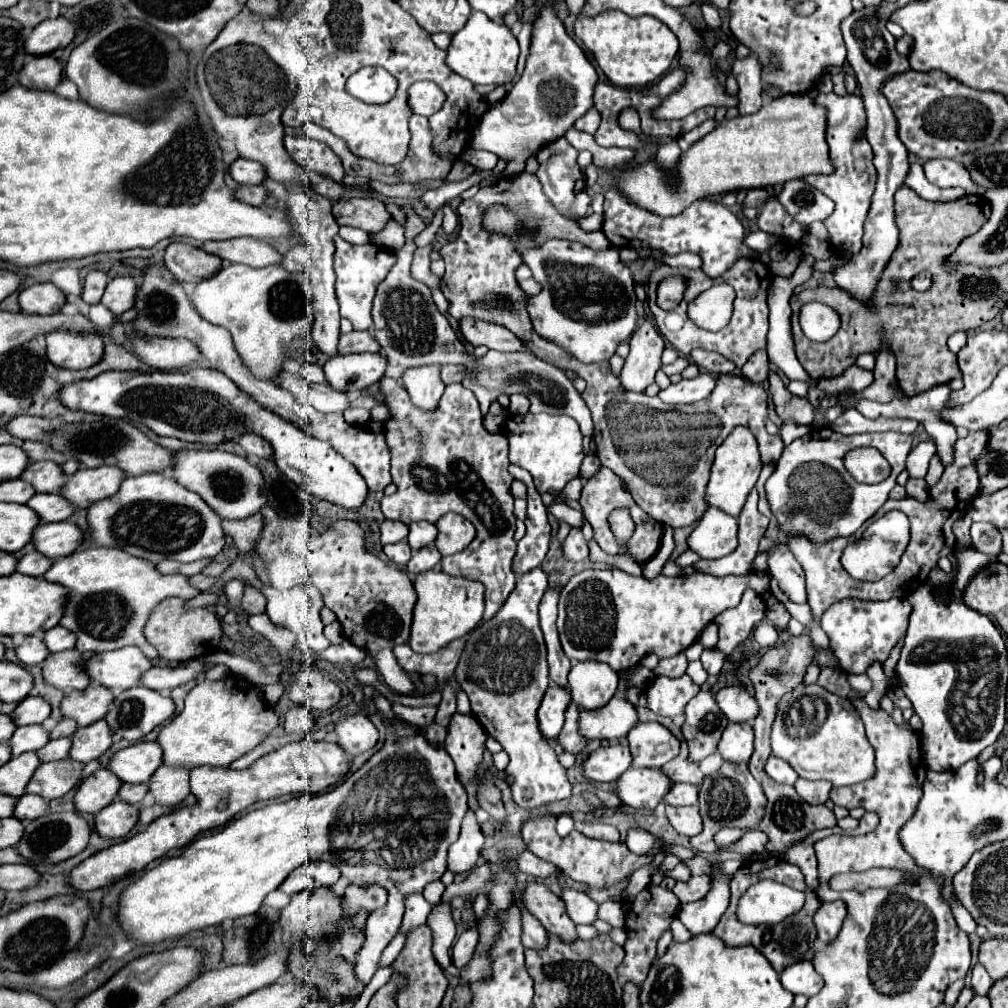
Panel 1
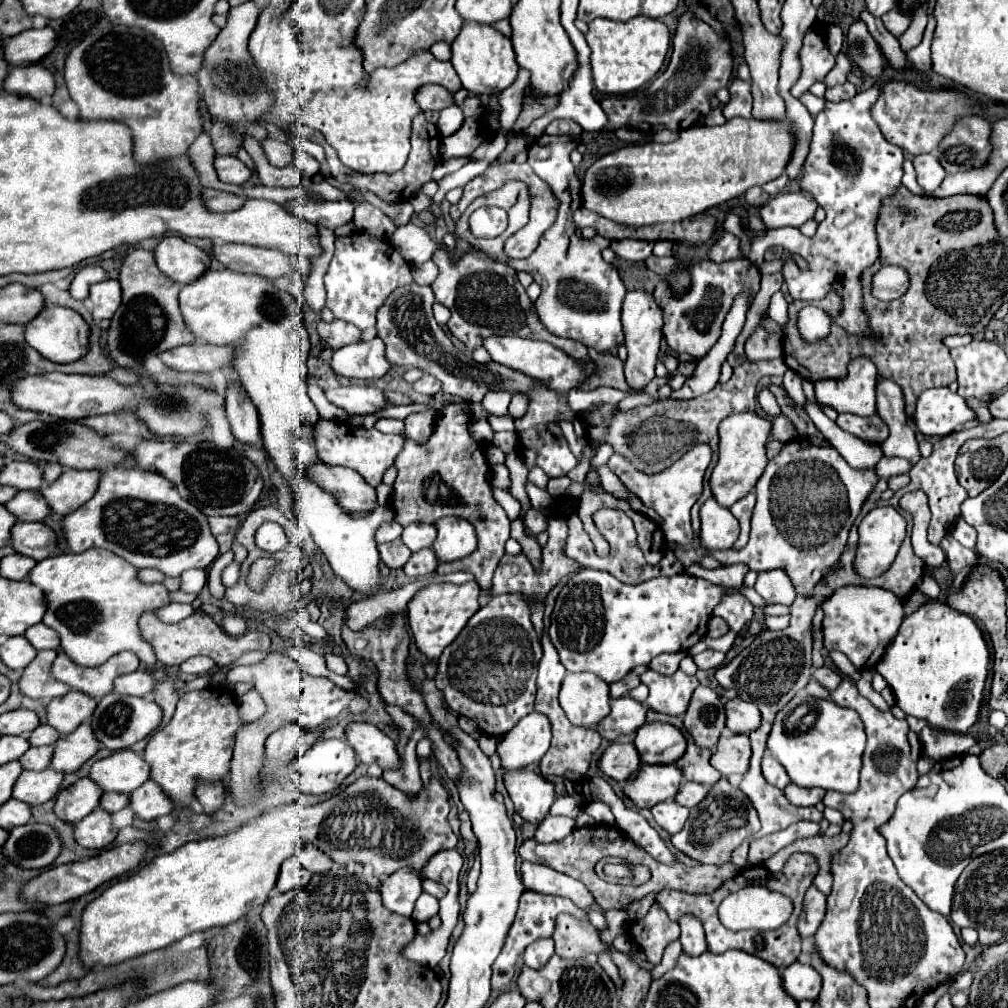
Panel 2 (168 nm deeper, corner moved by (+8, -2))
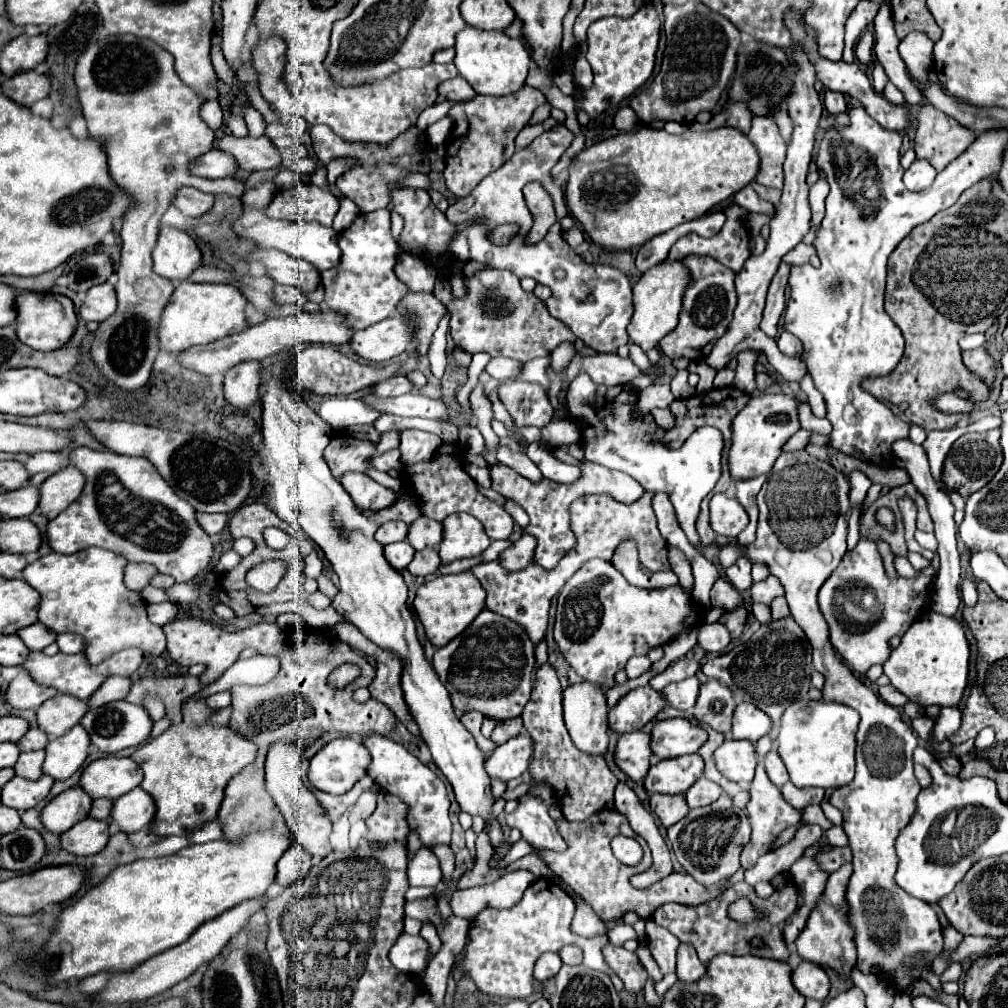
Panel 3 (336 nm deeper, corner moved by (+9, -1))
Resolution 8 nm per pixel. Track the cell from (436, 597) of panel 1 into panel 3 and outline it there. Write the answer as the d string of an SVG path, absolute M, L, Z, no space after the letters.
M464 571L458 575L442 575L424 583L416 591L414 611L420 623L424 625L428 641L434 647L444 647L476 619L476 615L484 609L484 599L486 599L486 591L482 589L480 581L472 573Z

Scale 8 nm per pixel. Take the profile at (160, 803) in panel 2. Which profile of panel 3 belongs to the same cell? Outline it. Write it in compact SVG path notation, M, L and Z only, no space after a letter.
M136 787L128 795L122 795L114 801L112 819L120 825L120 831L132 833L148 827L154 819L154 811L154 799L142 787Z

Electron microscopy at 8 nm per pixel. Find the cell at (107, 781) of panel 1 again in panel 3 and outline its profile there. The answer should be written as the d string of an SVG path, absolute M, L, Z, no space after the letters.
M72 787L54 797L42 811L42 823L52 833L64 833L78 821L88 817L92 797L80 787Z

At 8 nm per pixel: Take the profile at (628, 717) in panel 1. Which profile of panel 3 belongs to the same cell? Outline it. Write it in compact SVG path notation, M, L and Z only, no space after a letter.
M638 687L622 697L608 713L608 725L616 733L642 729L666 705L662 695L650 687Z

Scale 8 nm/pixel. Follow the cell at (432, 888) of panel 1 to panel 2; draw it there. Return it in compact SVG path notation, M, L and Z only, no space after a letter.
M423 892L423 894L417 898L417 902L415 902L413 920L415 920L415 922L427 922L427 920L431 920L437 912L439 912L439 900Z

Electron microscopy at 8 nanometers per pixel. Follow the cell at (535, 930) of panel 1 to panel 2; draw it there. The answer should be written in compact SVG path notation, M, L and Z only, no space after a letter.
M539 940L537 944L531 944L525 954L523 960L529 968L543 968L547 964L547 960L553 956L553 940Z

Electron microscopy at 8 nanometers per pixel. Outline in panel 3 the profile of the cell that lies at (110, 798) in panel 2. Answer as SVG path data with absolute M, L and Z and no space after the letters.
M104 797L102 799L94 799L92 809L90 809L90 817L106 821L106 819L110 819L110 813L112 813L112 801L110 799L104 799Z

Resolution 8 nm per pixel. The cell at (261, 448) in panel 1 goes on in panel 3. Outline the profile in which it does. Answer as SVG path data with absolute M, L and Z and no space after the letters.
M248 361L232 367L224 377L224 399L238 411L248 411L258 401L260 363Z

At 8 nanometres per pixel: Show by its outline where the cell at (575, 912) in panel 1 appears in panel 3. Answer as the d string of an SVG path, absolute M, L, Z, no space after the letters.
M618 923L616 927L608 929L606 935L608 935L610 943L614 943L614 945L622 945L622 943L628 941L628 939L638 939L634 927L632 927L632 925L624 925L624 923Z

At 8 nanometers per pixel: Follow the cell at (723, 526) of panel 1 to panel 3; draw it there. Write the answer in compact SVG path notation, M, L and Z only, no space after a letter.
M718 493L710 499L710 525L716 531L716 535L736 537L740 531L746 529L748 515L736 499Z

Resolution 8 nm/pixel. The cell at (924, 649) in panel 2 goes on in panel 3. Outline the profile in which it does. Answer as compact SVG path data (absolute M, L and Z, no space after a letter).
M928 611L912 623L904 633L902 643L892 651L884 663L884 673L890 677L890 683L908 697L912 703L940 705L940 707L958 707L962 693L968 685L970 671L970 643L966 639L964 627L958 619Z

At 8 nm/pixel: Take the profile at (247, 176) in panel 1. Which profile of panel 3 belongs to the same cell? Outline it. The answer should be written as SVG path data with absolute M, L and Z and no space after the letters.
M212 149L212 151L200 155L190 165L192 165L190 171L194 175L200 175L206 179L236 177L236 173L238 173L236 159L232 159L232 155L228 155L226 151L220 151L220 149Z

